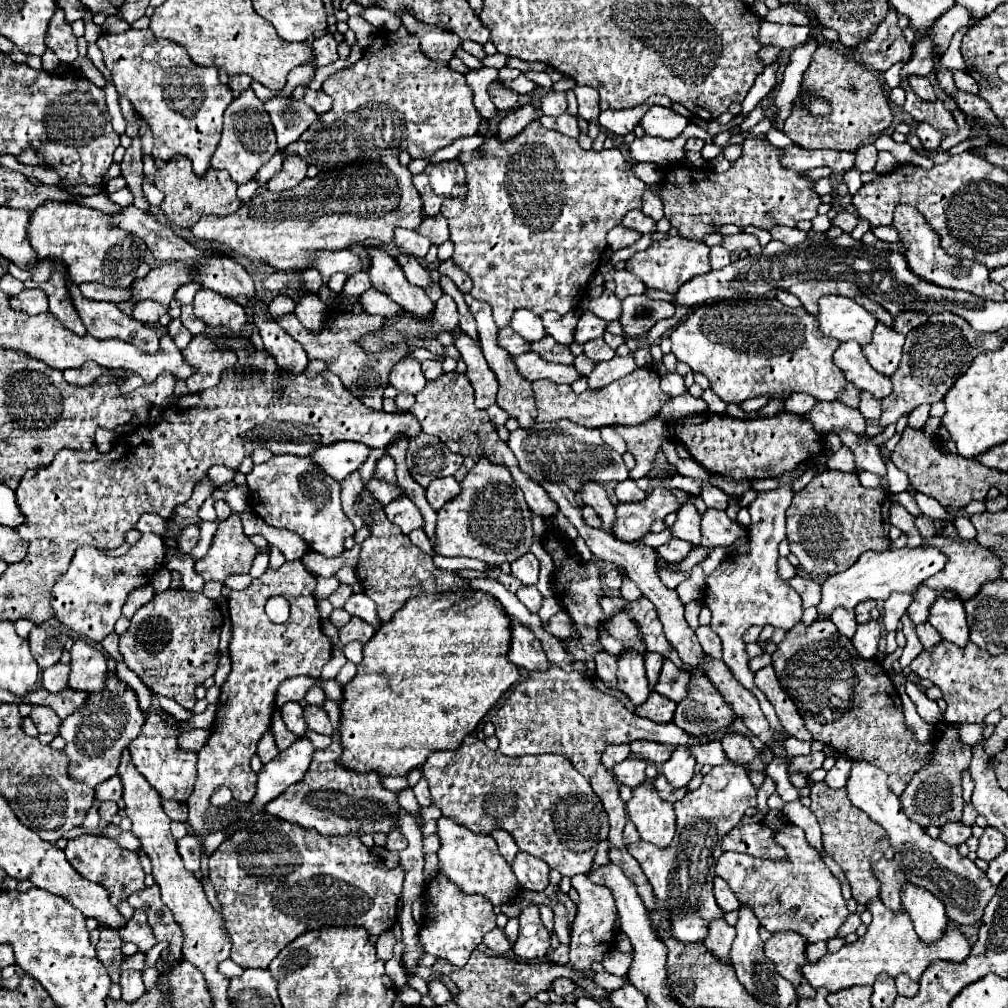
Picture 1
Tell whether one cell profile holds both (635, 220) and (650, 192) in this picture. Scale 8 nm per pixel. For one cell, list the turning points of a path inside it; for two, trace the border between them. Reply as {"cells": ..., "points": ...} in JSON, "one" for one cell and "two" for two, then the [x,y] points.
{"cells":"two","points":[[641,209],[642,212],[644,212],[647,216],[653,218],[653,220],[656,221],[656,223]]}

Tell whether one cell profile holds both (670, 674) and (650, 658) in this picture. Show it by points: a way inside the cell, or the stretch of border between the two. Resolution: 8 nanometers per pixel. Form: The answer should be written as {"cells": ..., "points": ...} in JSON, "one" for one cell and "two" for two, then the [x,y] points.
{"cells":"two","points":[[652,689],[655,687],[655,684],[657,684],[657,680],[659,679],[661,673],[661,668],[663,667],[664,659]]}

